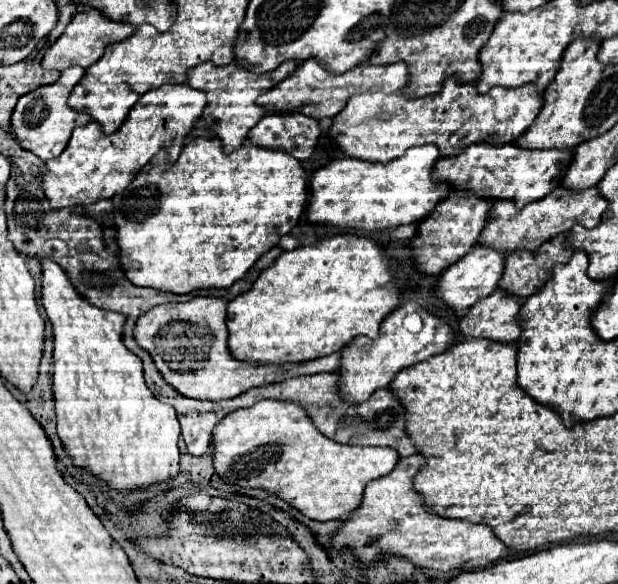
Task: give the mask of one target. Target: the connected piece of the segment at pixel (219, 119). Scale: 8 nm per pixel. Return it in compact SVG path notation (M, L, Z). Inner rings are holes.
M286 61L270 73L256 75L256 73L240 67L238 63L230 63L230 65L224 65L224 67L216 67L212 63L202 63L202 65L188 71L188 85L198 89L198 91L206 91L206 111L202 113L202 119L206 121L208 129L214 131L216 139L222 139L222 147L226 147L226 151L236 151L244 143L248 131L266 113L264 107L258 107L254 103L256 97L260 93L272 89L274 85L278 85L288 75L292 75L294 69L296 69L296 63Z

